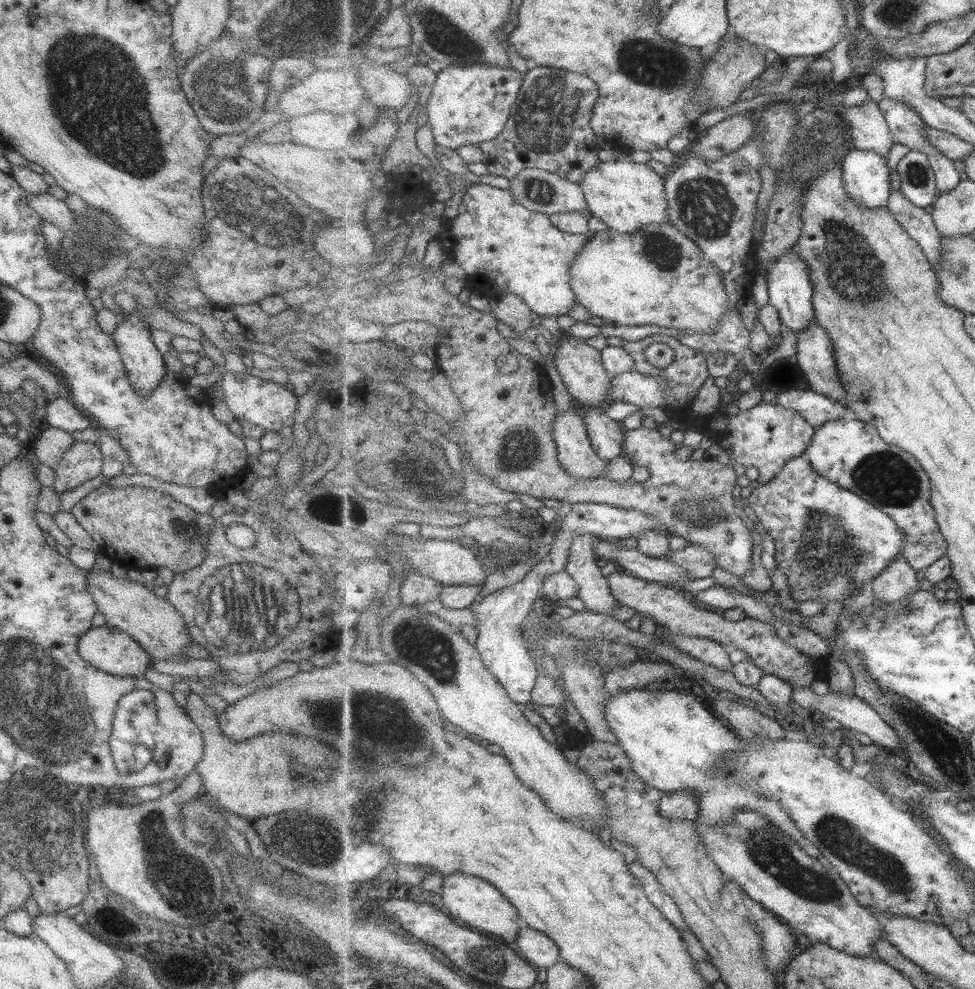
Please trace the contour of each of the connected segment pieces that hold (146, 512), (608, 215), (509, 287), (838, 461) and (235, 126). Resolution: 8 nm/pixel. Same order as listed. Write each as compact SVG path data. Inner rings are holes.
M99 480L97 488L90 490L71 507L70 513L83 531L98 544L98 552L126 570L155 569L163 566L173 573L181 573L193 568L204 557L204 544L207 543L207 538L213 536L211 529L216 525L208 513L195 512L184 504L174 502L168 494L137 485L116 488L102 480Z
M630 158L605 161L585 173L579 183L589 213L601 219L609 229L631 234L645 225L669 221L666 179L648 163L633 162Z
M471 184L464 194L467 210L452 219L447 233L440 231L438 240L444 244L445 254L461 265L467 275L479 275L485 278L485 284L493 284L493 289L501 294L516 294L522 298L539 316L561 316L571 312L579 303L572 289L570 266L576 254L587 244L590 234L573 234L559 230L550 215L533 212L517 198L510 189L503 190L488 184Z
M833 420L816 430L816 434L808 446L805 455L809 457L813 469L839 486L852 490L861 495L867 502L880 508L888 514L897 525L899 531L905 535L902 555L908 563L917 571L921 568L929 568L937 560L947 556L948 540L941 533L941 527L937 523L936 510L932 505L932 490L930 476L923 469L913 455L907 453L898 446L891 445L881 439L875 426L861 420Z
M220 33L185 65L180 87L200 125L215 137L246 131L250 133L263 121L263 102L269 94L269 70L275 59L253 55L233 42L228 33Z

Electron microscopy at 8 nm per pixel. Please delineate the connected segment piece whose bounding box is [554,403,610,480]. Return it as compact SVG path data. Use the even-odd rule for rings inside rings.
M573 403L570 410L556 412L554 441L563 469L579 480L603 477L610 462L597 456L585 425L584 409Z

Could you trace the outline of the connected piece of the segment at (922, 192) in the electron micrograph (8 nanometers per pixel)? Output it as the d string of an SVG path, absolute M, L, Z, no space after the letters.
M909 151L897 164L902 176L902 192L917 206L927 208L938 198L936 172L923 151Z

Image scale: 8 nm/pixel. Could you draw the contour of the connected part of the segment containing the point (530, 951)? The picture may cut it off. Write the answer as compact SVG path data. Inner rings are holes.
M525 925L516 943L524 958L535 967L548 970L562 960L560 947L545 932L539 932L533 927Z

